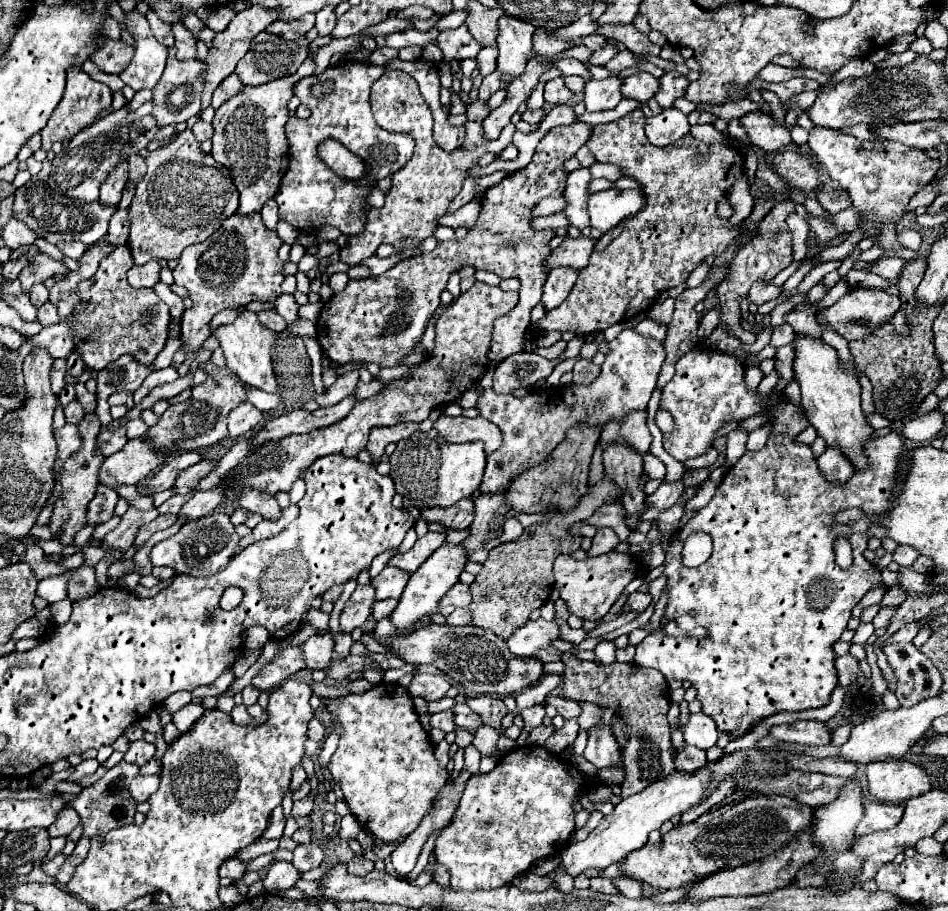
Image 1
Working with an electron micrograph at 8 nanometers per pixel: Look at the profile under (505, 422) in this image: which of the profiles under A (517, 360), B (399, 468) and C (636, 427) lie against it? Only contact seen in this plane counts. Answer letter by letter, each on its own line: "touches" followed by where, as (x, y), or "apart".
A: touches (501, 393)
B: touches (484, 471)
C: touches (624, 415)

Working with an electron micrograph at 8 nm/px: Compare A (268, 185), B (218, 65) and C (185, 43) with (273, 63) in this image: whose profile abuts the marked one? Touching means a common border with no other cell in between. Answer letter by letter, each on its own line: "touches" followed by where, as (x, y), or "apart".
A: touches (279, 78)
B: touches (248, 49)
C: apart

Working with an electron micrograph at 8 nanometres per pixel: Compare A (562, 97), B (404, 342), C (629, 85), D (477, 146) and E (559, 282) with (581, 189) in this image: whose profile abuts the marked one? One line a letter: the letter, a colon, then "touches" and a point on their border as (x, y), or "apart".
A: apart
B: touches (565, 186)
C: apart
D: apart
E: apart

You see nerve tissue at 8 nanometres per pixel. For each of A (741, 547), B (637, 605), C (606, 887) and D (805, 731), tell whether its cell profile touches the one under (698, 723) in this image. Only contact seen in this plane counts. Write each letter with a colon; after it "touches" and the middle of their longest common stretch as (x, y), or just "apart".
A: touches (711, 719)
B: apart
C: apart
D: apart

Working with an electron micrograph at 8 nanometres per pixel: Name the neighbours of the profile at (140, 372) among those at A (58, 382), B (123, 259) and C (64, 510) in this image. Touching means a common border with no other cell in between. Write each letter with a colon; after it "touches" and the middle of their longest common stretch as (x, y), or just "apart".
A: apart
B: touches (124, 355)
C: touches (99, 420)

